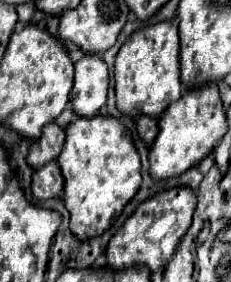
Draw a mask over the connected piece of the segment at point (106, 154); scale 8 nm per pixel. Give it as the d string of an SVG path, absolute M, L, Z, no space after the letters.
M110 116L78 118L66 128L66 142L58 156L64 176L62 202L70 212L70 230L78 240L104 234L140 188L140 156L126 126Z

